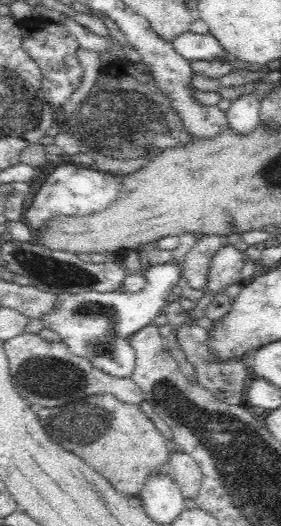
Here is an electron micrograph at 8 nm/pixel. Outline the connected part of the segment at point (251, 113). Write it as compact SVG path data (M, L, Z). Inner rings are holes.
M253 92L231 101L226 111L230 129L238 135L251 134L260 123L260 105L261 100Z

